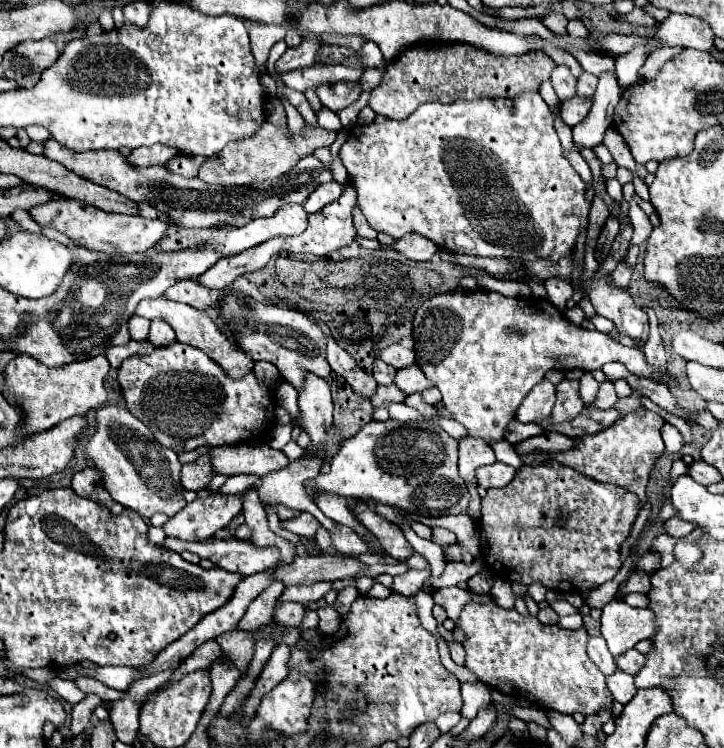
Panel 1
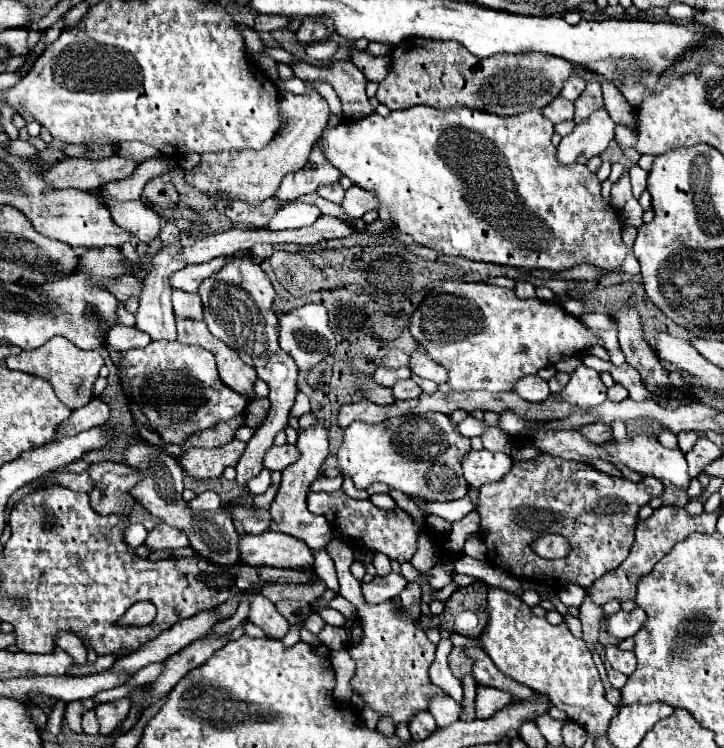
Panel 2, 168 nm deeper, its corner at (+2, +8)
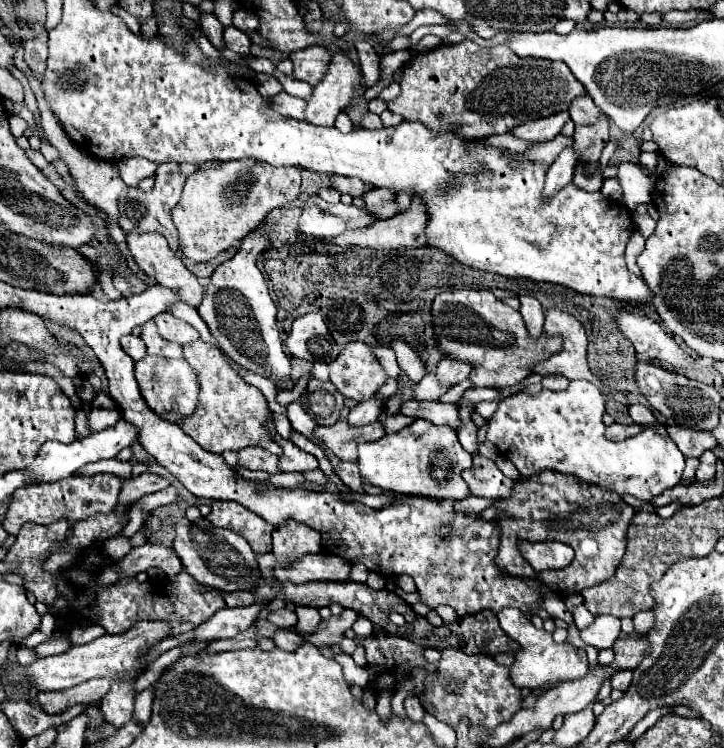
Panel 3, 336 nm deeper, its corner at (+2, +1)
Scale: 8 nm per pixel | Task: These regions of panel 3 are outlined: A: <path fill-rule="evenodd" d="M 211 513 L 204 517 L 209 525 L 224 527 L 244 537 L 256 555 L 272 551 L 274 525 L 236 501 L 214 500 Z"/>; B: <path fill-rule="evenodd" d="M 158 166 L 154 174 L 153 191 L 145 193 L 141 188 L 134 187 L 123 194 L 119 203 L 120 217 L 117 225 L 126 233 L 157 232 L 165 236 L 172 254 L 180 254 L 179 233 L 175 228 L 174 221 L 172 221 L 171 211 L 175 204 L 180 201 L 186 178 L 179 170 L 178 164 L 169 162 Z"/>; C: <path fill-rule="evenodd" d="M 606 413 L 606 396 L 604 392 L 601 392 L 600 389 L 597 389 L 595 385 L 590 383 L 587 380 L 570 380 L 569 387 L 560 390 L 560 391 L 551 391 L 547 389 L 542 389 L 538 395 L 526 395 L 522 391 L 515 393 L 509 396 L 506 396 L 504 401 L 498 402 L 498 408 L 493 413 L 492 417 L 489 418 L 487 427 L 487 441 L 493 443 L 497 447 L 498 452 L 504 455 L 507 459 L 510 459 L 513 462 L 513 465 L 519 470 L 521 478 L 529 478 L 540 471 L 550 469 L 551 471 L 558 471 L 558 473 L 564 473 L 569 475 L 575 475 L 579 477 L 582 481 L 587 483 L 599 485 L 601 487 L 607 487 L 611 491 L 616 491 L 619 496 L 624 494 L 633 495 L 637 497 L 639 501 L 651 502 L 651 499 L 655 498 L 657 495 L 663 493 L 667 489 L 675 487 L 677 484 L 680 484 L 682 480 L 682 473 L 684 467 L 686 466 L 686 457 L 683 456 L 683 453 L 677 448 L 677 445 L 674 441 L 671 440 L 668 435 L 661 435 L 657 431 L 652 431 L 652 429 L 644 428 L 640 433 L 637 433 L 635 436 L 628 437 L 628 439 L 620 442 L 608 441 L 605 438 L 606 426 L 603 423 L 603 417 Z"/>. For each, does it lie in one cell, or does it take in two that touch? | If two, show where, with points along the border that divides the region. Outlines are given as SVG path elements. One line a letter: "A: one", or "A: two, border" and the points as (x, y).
A: one
B: one
C: one

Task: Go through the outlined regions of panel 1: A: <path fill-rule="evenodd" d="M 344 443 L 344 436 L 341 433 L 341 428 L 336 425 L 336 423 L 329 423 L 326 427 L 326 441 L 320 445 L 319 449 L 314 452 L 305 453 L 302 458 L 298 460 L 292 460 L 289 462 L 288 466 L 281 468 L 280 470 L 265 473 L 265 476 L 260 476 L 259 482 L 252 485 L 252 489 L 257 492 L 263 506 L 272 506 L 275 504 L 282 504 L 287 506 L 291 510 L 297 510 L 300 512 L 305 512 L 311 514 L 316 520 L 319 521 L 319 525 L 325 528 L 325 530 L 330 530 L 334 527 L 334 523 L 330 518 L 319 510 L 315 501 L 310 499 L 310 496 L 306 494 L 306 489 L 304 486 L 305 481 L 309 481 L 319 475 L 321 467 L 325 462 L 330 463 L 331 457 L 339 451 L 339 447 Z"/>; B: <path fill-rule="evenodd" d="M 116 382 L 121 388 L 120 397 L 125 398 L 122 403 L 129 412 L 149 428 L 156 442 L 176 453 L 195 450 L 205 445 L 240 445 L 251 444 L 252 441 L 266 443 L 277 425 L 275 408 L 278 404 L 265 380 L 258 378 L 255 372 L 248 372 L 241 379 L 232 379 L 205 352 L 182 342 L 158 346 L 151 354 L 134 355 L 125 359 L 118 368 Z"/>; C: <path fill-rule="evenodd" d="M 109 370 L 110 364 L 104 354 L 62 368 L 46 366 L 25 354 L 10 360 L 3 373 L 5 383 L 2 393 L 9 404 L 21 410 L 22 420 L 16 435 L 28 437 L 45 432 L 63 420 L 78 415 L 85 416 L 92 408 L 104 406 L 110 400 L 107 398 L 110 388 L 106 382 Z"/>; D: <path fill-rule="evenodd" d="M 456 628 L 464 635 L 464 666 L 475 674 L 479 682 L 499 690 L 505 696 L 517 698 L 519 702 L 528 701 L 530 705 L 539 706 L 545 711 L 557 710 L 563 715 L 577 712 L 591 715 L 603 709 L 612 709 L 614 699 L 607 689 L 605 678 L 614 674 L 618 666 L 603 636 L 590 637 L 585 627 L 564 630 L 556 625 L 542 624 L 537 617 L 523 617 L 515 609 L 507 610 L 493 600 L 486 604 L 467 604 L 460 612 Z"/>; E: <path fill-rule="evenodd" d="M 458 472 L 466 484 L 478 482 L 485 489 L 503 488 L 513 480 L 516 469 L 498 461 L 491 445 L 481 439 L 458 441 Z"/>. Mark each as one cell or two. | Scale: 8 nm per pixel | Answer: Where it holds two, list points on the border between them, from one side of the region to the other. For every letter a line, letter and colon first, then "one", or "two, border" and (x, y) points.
A: one
B: one
C: one
D: two, border (590, 637), (586, 641), (586, 653), (589, 659), (606, 676)
E: two, border (497, 461), (482, 465), (476, 471), (478, 481)

